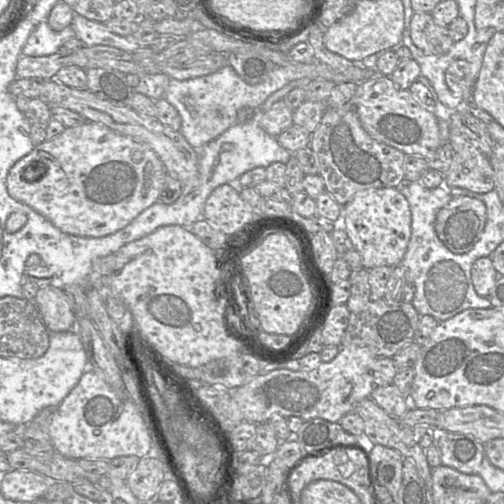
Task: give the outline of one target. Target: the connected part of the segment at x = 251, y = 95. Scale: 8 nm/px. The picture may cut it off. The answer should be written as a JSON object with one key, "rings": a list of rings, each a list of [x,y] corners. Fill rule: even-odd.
{"rings":[[[227,64],[209,75],[186,80],[170,79],[163,98],[173,105],[181,116],[180,134],[193,148],[201,149],[237,123],[238,109],[257,109],[275,91],[295,80],[304,78],[307,76],[300,70],[276,66],[265,81],[249,84]]]}

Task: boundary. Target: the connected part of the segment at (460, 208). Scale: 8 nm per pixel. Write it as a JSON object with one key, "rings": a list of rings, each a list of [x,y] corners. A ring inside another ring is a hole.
{"rings":[[[452,196],[435,218],[435,231],[445,248],[456,254],[469,252],[486,223],[486,205],[468,196]]]}

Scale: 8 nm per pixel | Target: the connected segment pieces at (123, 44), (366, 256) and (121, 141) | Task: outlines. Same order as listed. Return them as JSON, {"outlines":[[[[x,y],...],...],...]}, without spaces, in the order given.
{"outlines":[[[[74,13],[72,27],[75,36],[85,46],[113,46],[129,53],[140,46],[133,35],[121,36],[115,34],[108,30],[105,23],[87,19],[79,14]]],[[[399,187],[366,189],[342,207],[334,227],[345,230],[353,249],[361,255],[363,267],[397,266],[405,255],[411,236],[410,206]]],[[[86,121],[78,126],[66,127],[58,136],[35,146],[29,154],[22,157],[11,167],[7,175],[6,185],[7,191],[12,198],[30,206],[62,232],[83,237],[102,237],[122,229],[143,210],[156,203],[166,174],[162,161],[157,154],[145,144],[120,134],[100,123]]]]}

